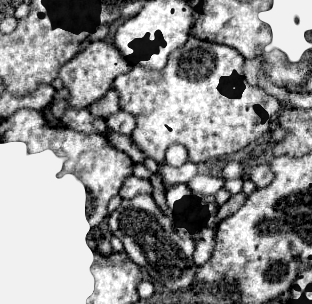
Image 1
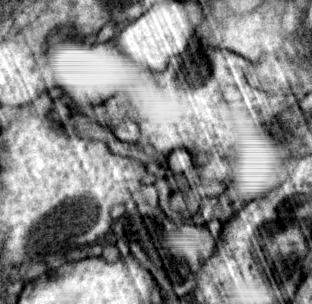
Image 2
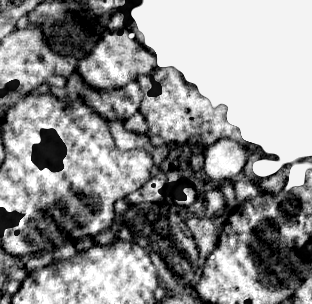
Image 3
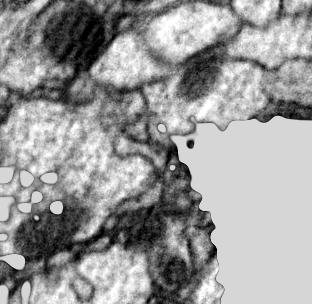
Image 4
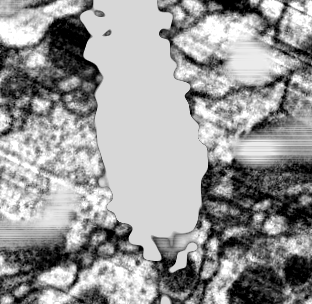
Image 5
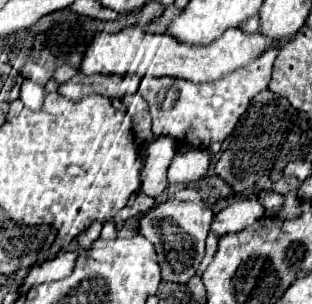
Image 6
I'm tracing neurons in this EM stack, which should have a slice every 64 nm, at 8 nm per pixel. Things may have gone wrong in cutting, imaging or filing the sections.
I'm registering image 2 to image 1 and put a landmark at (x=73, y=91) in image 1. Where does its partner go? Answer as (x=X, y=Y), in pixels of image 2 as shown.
(x=74, y=98)

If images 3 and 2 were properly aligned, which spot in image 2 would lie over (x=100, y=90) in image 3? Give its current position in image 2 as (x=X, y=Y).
(x=92, y=101)

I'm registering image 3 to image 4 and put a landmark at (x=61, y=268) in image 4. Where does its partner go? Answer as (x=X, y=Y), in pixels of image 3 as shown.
(x=67, y=264)

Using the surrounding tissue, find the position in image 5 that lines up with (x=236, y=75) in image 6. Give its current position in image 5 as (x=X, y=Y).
(x=247, y=95)

